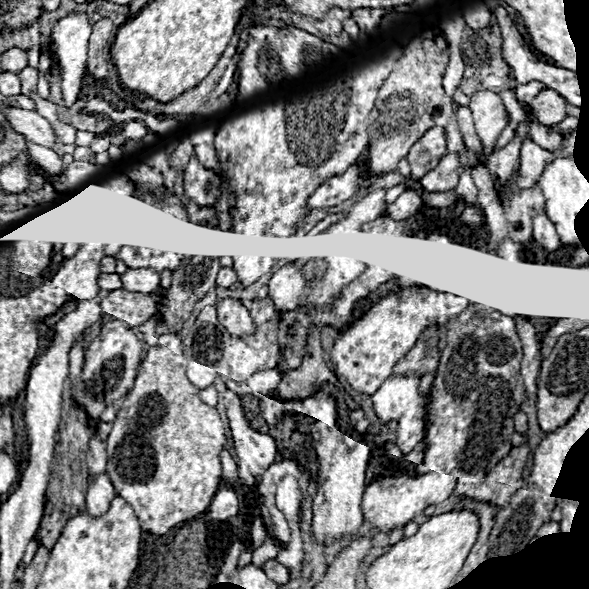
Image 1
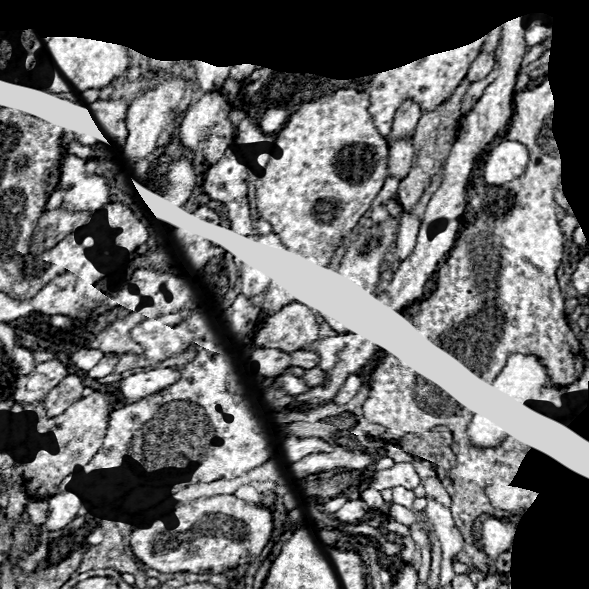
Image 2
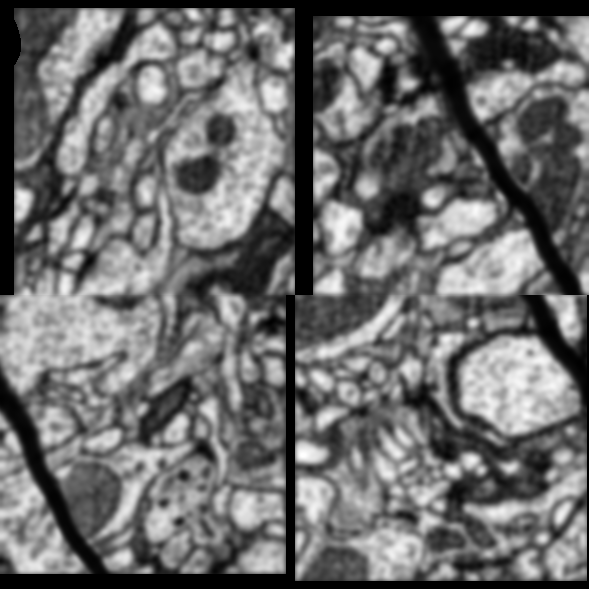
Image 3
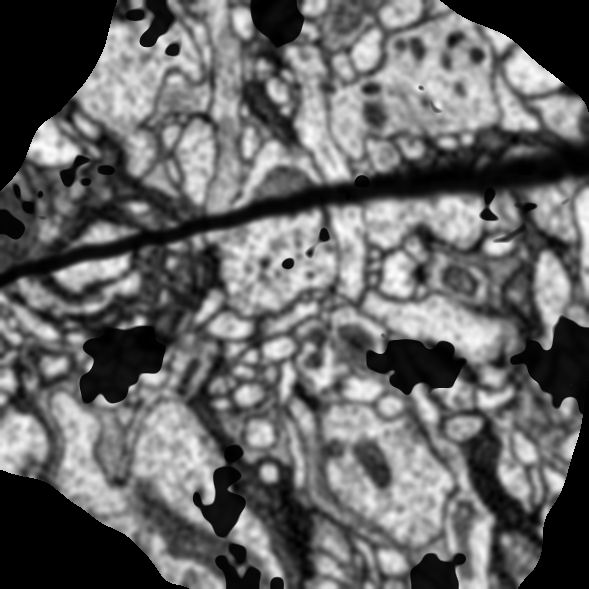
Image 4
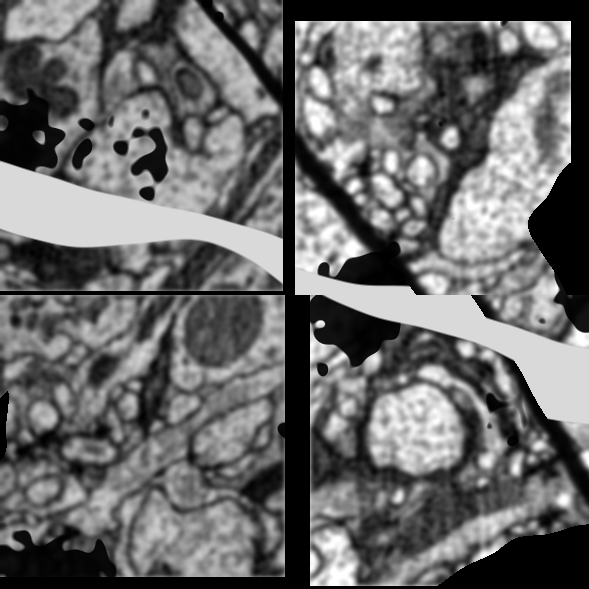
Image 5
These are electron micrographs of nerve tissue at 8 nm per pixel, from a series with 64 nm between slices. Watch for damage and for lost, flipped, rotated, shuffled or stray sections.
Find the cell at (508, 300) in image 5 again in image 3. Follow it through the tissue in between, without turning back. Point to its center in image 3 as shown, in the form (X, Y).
(395, 452)

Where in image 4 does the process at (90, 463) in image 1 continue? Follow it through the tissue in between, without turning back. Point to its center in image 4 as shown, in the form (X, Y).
(394, 562)

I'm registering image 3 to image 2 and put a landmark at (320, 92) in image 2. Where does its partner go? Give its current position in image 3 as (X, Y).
(228, 245)

